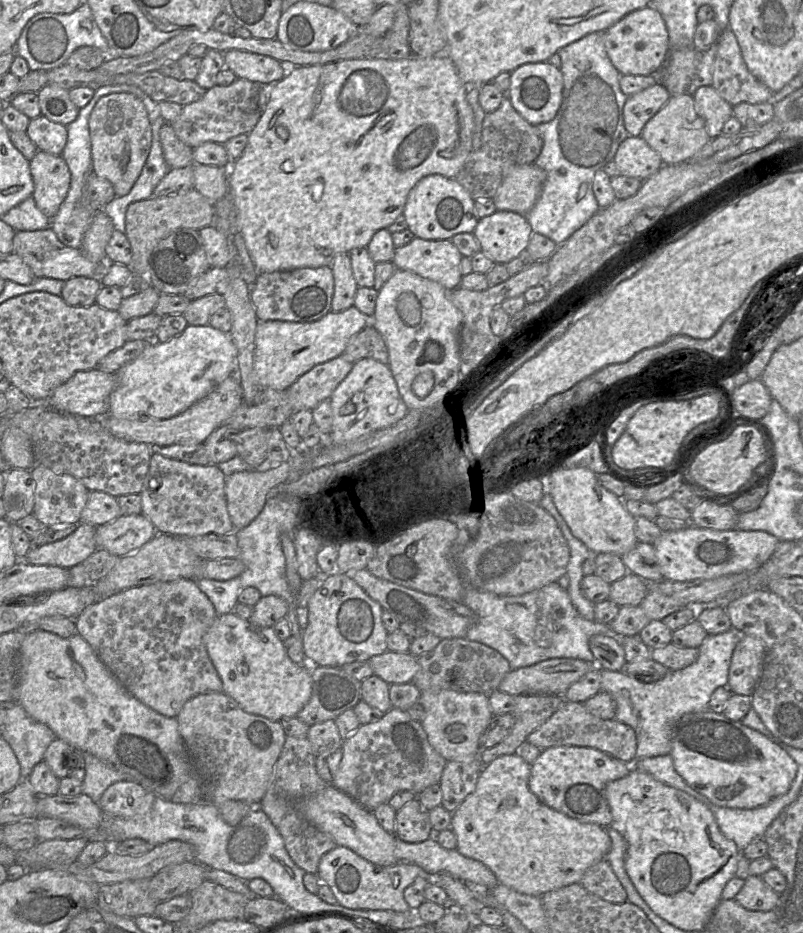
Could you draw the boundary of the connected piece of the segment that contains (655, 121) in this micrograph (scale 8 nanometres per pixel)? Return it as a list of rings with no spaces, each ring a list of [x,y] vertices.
[[[688,92],[671,96],[648,120],[640,136],[660,155],[663,164],[688,162],[711,140],[704,120],[698,115],[693,95]]]

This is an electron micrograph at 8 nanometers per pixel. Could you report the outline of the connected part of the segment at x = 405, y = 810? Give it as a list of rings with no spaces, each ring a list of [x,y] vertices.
[[[418,798],[408,802],[397,811],[396,838],[409,843],[419,843],[434,835],[429,811],[422,806]]]

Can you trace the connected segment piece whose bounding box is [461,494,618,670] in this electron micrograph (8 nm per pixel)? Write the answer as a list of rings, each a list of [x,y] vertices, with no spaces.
[[[544,494],[539,504],[555,519],[568,544],[570,550],[567,566],[570,581],[568,589],[565,590],[554,582],[522,595],[502,596],[479,591],[467,582],[461,602],[474,612],[475,622],[467,631],[465,638],[498,651],[509,662],[511,670],[554,658],[573,658],[596,663],[596,658],[589,648],[590,637],[597,634],[618,635],[609,625],[594,621],[595,604],[586,599],[581,591],[581,581],[584,577],[583,563],[594,554],[572,534],[557,510],[551,494]]]

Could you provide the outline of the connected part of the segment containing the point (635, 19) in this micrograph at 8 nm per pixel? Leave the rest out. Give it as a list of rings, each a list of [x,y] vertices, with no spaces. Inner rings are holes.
[[[648,5],[624,16],[604,33],[607,55],[621,75],[657,75],[669,55],[669,35],[660,13]]]

